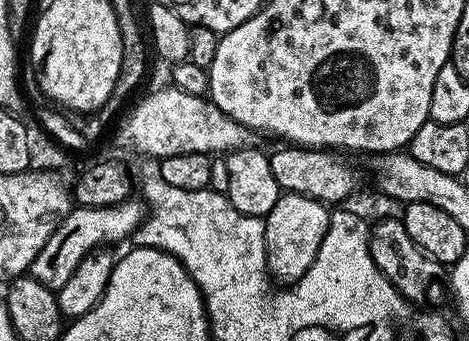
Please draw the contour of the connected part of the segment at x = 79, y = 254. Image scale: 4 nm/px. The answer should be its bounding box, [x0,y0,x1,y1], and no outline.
[30,199,146,291]

